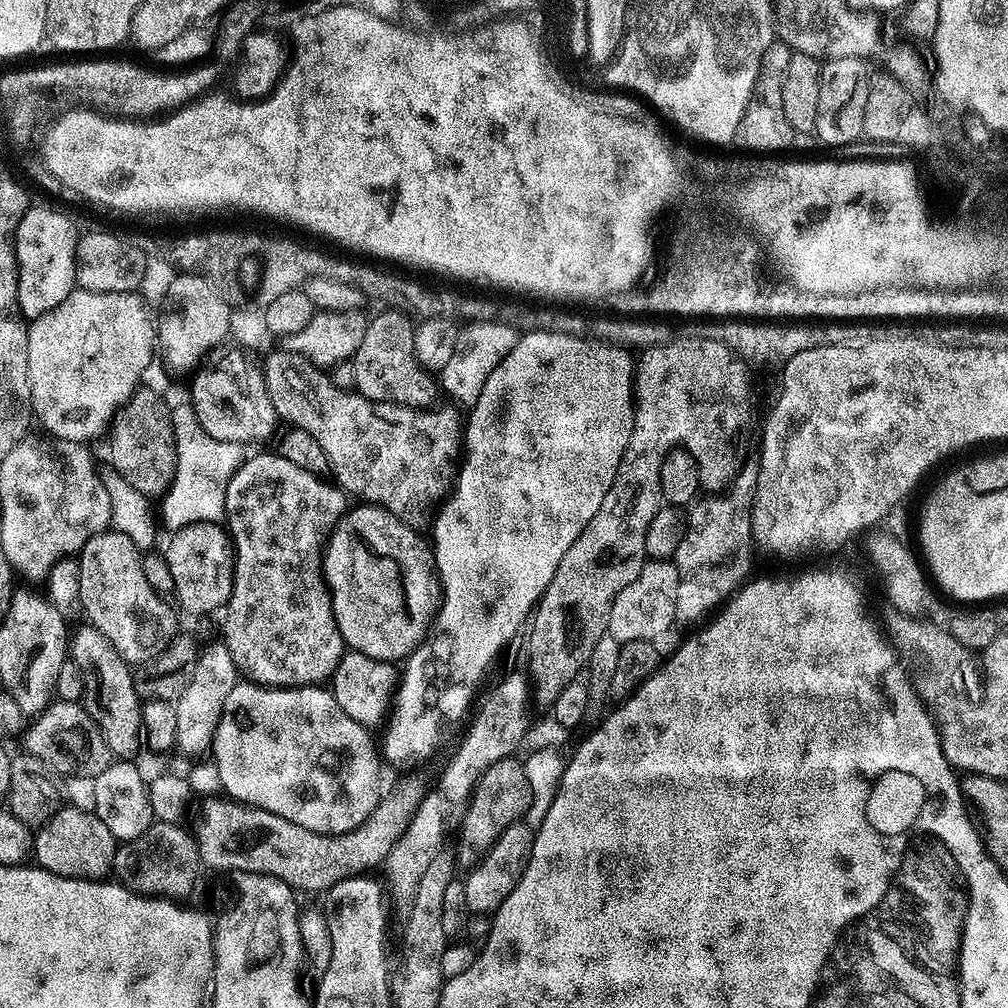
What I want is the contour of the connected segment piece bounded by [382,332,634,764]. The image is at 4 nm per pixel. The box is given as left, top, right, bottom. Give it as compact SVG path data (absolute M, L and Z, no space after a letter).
M526 332L517 339L510 354L506 354L506 358L492 371L490 378L486 378L486 386L482 386L482 394L478 394L478 402L471 405L469 412L472 413L466 416L466 423L462 428L462 459L459 461L454 483L442 503L435 509L434 519L430 524L432 563L436 565L442 593L440 607L436 609L436 615L433 616L428 626L428 633L425 634L420 645L403 661L404 672L402 668L392 706L382 728L383 759L385 756L392 764L408 764L411 760L426 757L439 744L444 734L444 727L469 713L477 699L476 687L479 686L480 679L491 670L492 663L500 656L500 651L519 634L520 627L522 632L529 623L546 586L550 586L554 578L554 570L558 570L558 562L562 562L562 554L566 554L566 550L574 546L578 534L582 534L590 518L598 512L598 506L606 496L606 490L610 488L616 477L620 459L624 457L632 433L634 356L631 356L627 350L629 351L627 347L619 343L593 340L584 334L571 336L561 332Z

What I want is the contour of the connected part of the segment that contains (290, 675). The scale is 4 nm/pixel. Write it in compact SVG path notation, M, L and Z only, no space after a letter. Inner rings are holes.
M275 451L264 452L261 456L249 455L241 464L239 470L230 478L226 486L226 498L224 499L224 520L226 531L232 541L234 559L232 561L232 593L226 607L223 609L224 635L222 641L230 652L237 673L245 681L261 685L265 688L295 688L297 686L320 686L331 677L332 671L343 658L346 645L342 634L336 625L332 610L332 596L329 595L327 585L322 573L322 545L333 524L340 519L342 513L349 507L350 500L343 488L335 483L324 481L323 475L302 470L302 466L294 466L294 462L286 462Z

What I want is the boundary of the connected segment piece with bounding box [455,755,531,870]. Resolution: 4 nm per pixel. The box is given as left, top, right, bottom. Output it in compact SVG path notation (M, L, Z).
M515 755L494 762L478 778L468 800L468 809L460 819L460 827L456 836L456 860L464 870L474 867L484 855L494 846L498 834L506 830L506 826L517 823L525 815L530 802L530 785L526 780L526 770L523 763Z

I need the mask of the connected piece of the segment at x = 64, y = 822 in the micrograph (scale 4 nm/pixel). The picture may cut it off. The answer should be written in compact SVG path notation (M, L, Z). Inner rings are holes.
M61 806L47 822L35 829L32 856L39 867L71 880L104 880L112 872L118 841L110 834L110 826L106 826L95 811L85 808Z

